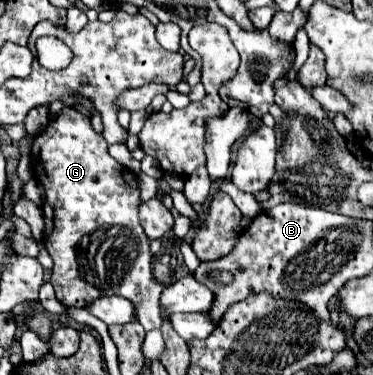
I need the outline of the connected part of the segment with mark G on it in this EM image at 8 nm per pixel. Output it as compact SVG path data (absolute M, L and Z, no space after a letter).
M65 107L57 113L57 117L41 131L31 149L31 161L35 167L35 177L43 183L45 203L43 203L43 243L53 259L53 277L51 285L55 289L57 299L65 307L87 307L99 297L121 295L135 303L137 319L145 327L145 331L153 331L161 327L159 313L159 297L163 287L153 281L151 273L151 253L149 239L139 225L139 183L137 175L119 165L109 153L103 135L97 135L91 127L89 117L79 113L73 107Z

